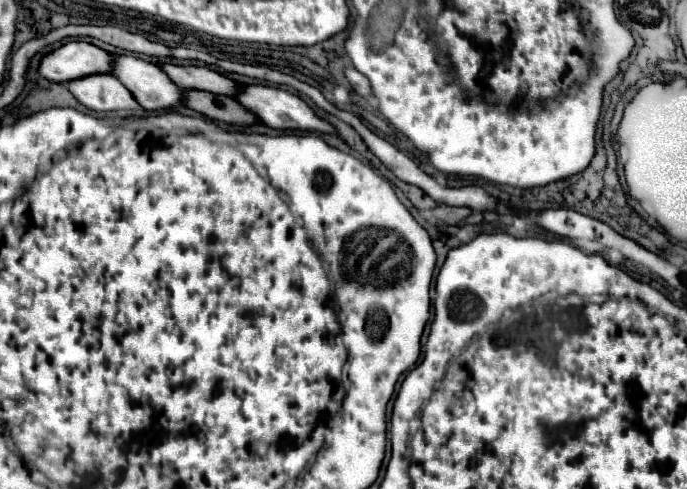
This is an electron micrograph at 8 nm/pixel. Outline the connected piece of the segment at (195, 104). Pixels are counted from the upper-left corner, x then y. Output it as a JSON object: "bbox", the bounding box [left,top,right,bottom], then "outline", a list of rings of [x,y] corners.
{"bbox":[183,90,257,126],"outline":[[[183,90],[183,104],[211,120],[219,120],[227,124],[247,126],[257,122],[257,118],[251,112],[243,110],[233,98],[223,98],[221,94],[207,94],[201,90]]]}

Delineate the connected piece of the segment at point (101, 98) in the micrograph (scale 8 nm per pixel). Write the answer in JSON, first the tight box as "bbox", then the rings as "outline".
{"bbox":[65,74,139,112],"outline":[[[95,74],[95,76],[87,76],[87,78],[75,78],[75,82],[65,82],[65,86],[89,110],[111,112],[111,110],[137,110],[139,108],[139,104],[131,96],[131,92],[127,88],[123,88],[123,84],[113,74]]]}

